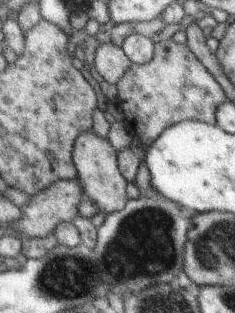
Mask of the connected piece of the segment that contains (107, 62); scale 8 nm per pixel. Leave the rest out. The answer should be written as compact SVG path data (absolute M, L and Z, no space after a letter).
M107 42L101 43L95 49L94 65L105 81L116 84L132 63L127 59L122 47Z

